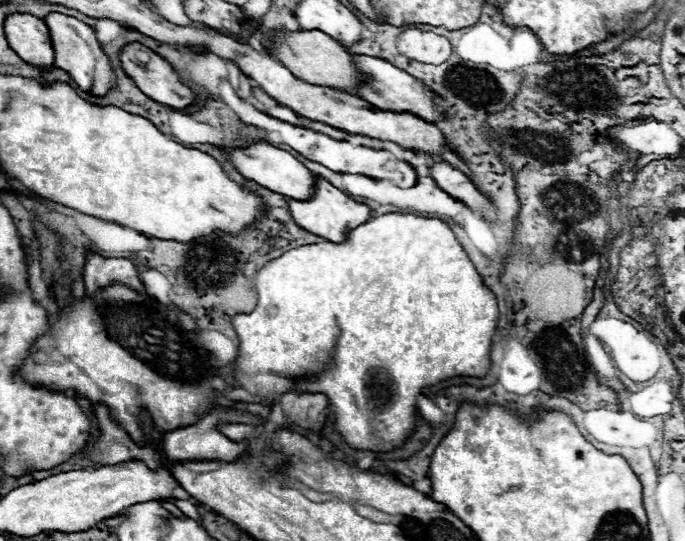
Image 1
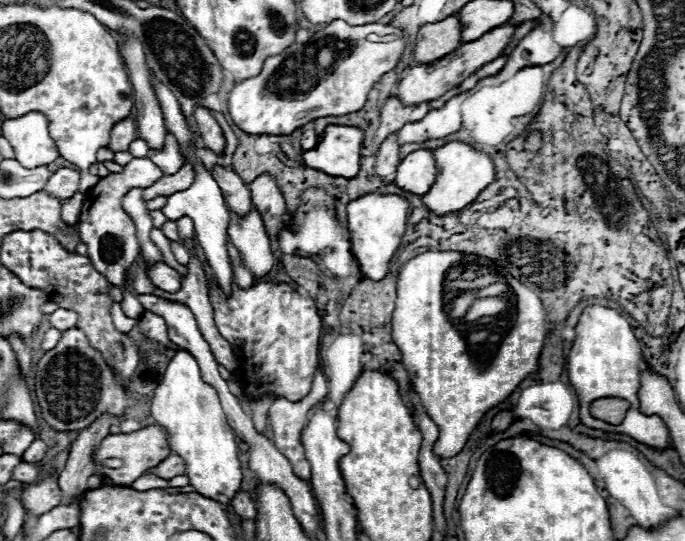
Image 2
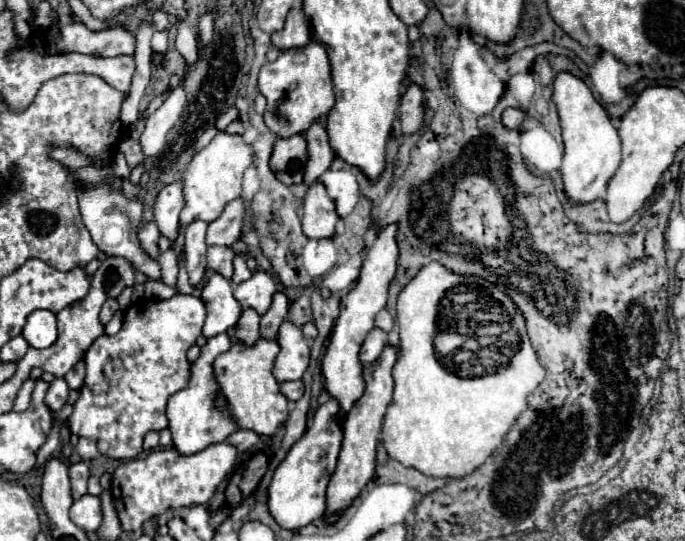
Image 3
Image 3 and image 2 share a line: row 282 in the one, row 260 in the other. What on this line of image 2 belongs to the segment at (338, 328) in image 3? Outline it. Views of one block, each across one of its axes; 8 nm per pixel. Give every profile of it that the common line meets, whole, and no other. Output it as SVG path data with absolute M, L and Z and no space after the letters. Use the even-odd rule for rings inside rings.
M366 194L348 204L348 228L350 228L352 254L358 260L364 278L382 280L386 276L390 258L394 256L406 232L406 212L408 212L408 200L394 194L390 196Z

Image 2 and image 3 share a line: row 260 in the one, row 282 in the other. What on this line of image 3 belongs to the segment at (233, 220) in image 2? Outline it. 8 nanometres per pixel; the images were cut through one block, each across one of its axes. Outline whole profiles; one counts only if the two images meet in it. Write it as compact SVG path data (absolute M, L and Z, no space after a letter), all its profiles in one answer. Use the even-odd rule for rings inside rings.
M256 270L250 280L238 284L234 288L234 298L242 304L242 308L252 308L258 314L264 314L276 292L276 282L264 270Z

